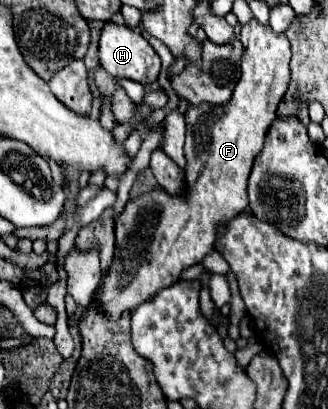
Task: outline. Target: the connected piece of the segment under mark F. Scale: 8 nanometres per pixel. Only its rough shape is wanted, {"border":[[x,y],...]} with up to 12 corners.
{"border":[[255,18],[221,108],[185,114],[185,192],[115,218],[93,296],[117,322],[209,252],[289,86],[291,48]]}

